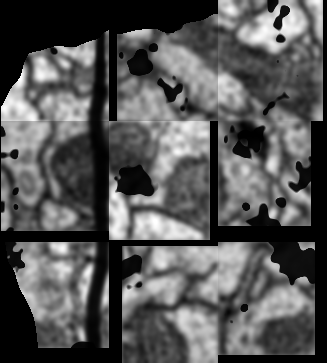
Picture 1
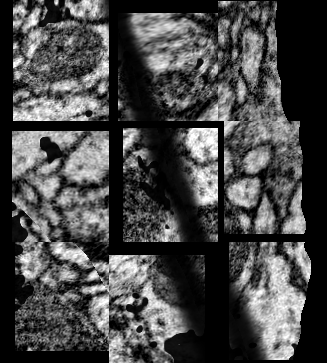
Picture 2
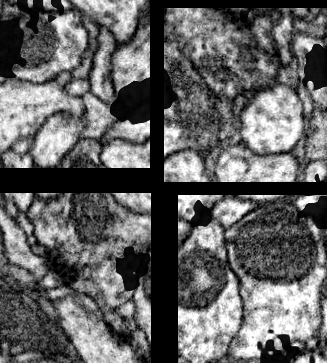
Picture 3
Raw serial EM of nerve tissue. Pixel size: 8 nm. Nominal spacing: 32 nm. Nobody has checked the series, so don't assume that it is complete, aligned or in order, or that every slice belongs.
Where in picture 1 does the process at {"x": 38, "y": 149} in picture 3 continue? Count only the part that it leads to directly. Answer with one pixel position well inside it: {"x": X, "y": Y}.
{"x": 222, "y": 269}

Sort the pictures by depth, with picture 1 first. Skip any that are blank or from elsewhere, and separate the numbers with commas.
1, 2, 3

